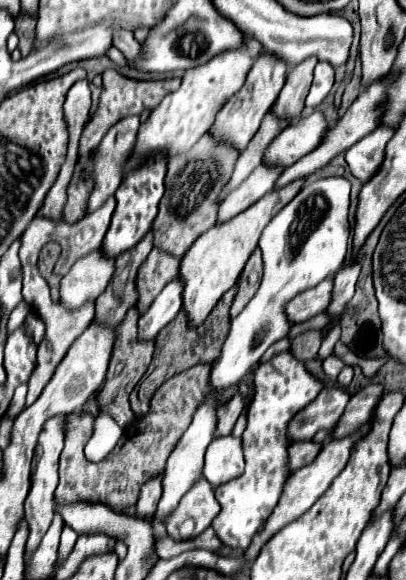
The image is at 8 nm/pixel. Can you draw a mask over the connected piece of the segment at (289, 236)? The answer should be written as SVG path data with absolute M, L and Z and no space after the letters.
M327 177L309 183L263 229L259 239L259 249L263 251L261 285L247 307L231 319L223 353L211 369L211 385L217 391L239 383L269 345L289 335L293 327L285 313L289 299L325 277L335 275L343 265L349 243L349 193L349 181L343 177Z

